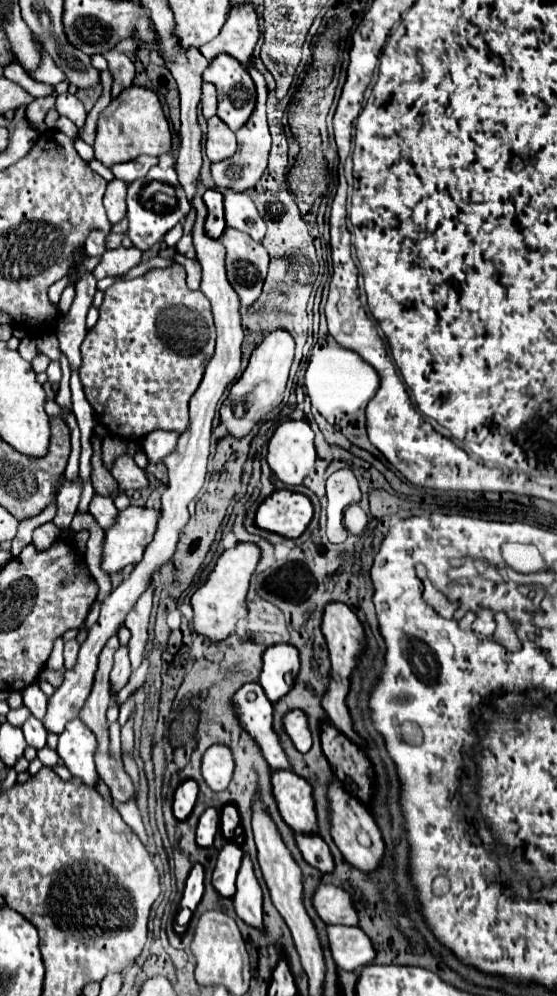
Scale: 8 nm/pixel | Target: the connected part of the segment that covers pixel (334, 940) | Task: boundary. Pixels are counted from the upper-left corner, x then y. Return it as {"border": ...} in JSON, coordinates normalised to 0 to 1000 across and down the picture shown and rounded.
{"border":[[[587,929],[601,967],[619,975],[648,975],[677,961],[670,945],[645,931]]]}

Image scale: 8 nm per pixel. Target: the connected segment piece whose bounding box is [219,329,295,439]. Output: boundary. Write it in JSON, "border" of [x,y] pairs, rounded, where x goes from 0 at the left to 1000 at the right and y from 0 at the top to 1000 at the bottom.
{"border":[[[497,330],[487,336],[479,336],[476,342],[451,354],[443,370],[433,374],[425,385],[415,389],[393,413],[397,425],[408,431],[408,437],[422,441],[436,441],[479,415],[501,409],[501,405],[508,403],[519,368],[526,362],[526,350],[530,350],[526,338],[512,330]]]}

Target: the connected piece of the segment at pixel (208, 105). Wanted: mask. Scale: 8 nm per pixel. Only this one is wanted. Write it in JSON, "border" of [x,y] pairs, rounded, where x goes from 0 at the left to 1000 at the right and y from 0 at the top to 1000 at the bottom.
{"border":[[[364,83],[361,107],[364,107],[368,119],[379,119],[382,115],[390,115],[390,89],[379,83]]]}

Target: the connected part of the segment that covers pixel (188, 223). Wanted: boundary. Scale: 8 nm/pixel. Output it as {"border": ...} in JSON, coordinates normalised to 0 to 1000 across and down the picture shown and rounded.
{"border":[[[343,210],[339,218],[332,220],[332,236],[325,238],[325,242],[314,246],[314,250],[332,256],[332,258],[350,258],[350,252],[346,252],[346,244],[343,244],[343,228],[346,228],[346,220],[350,220],[350,212]]]}

